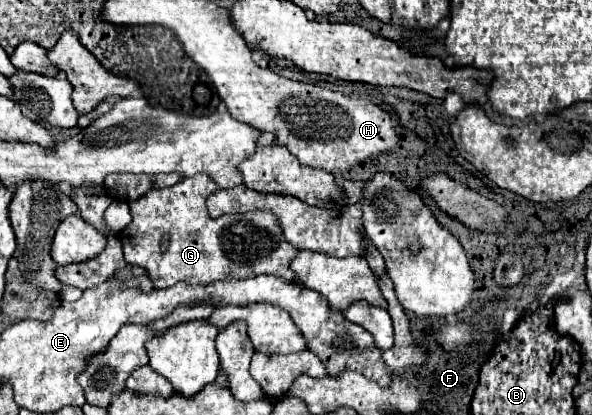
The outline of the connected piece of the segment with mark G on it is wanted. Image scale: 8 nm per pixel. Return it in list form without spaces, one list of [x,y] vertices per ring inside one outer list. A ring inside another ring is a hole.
[[[204,173],[182,179],[178,185],[166,189],[154,189],[142,195],[140,199],[130,203],[132,221],[118,233],[124,249],[124,259],[130,265],[138,265],[148,271],[154,287],[172,287],[178,281],[186,281],[190,285],[208,285],[218,279],[246,279],[254,275],[276,275],[286,281],[294,281],[294,273],[290,271],[290,259],[298,249],[290,247],[278,227],[278,221],[272,213],[254,211],[246,215],[222,215],[218,219],[210,219],[206,211],[206,197],[214,193],[218,185]],[[168,237],[168,247],[162,251],[162,239]]]

